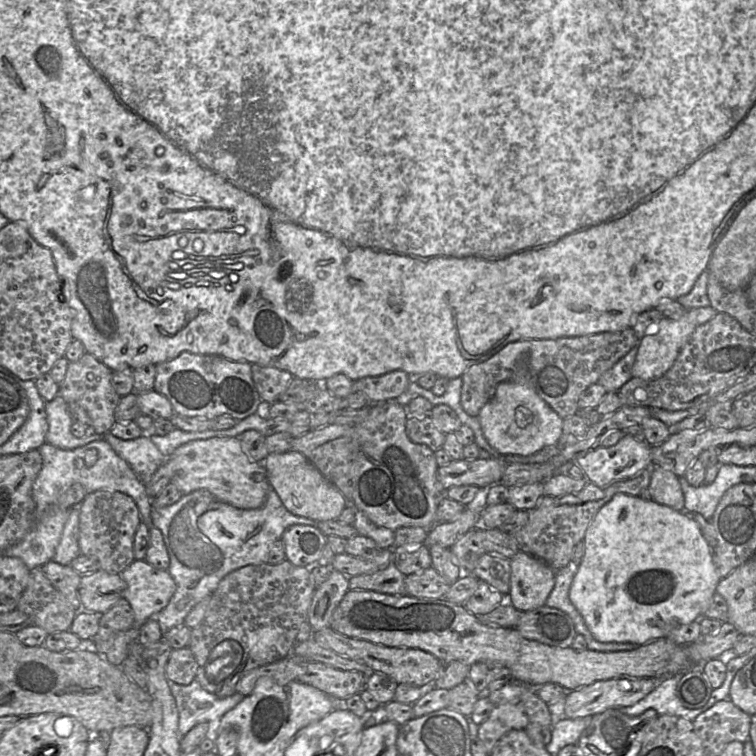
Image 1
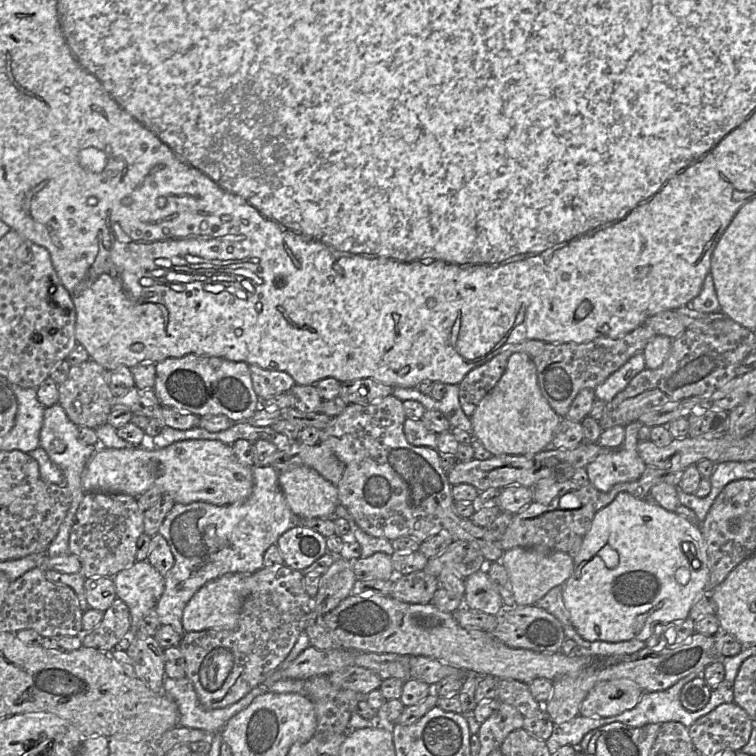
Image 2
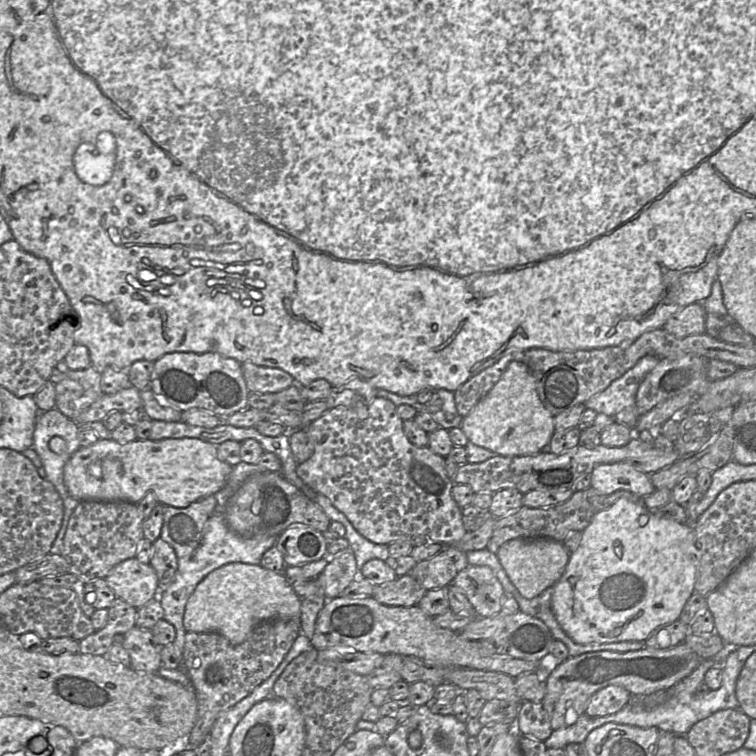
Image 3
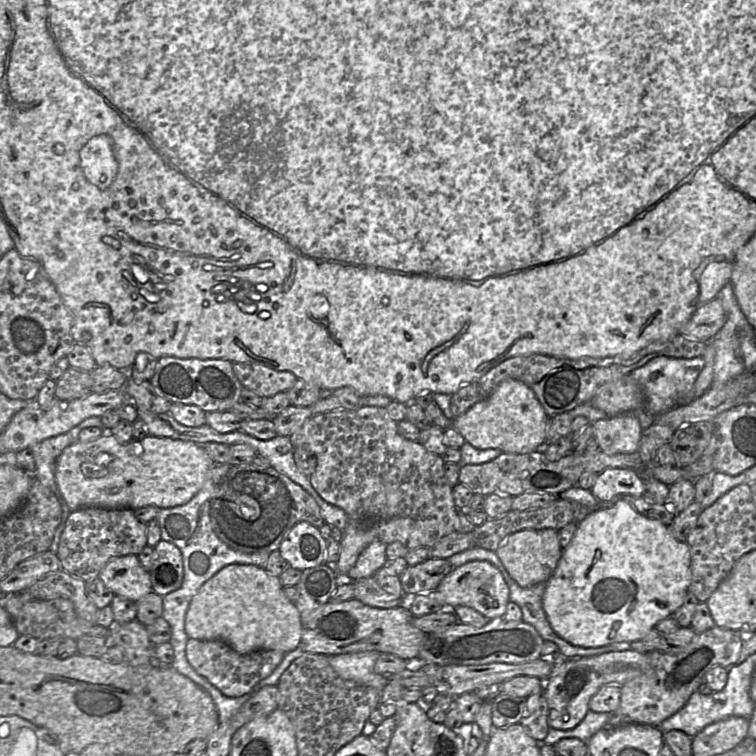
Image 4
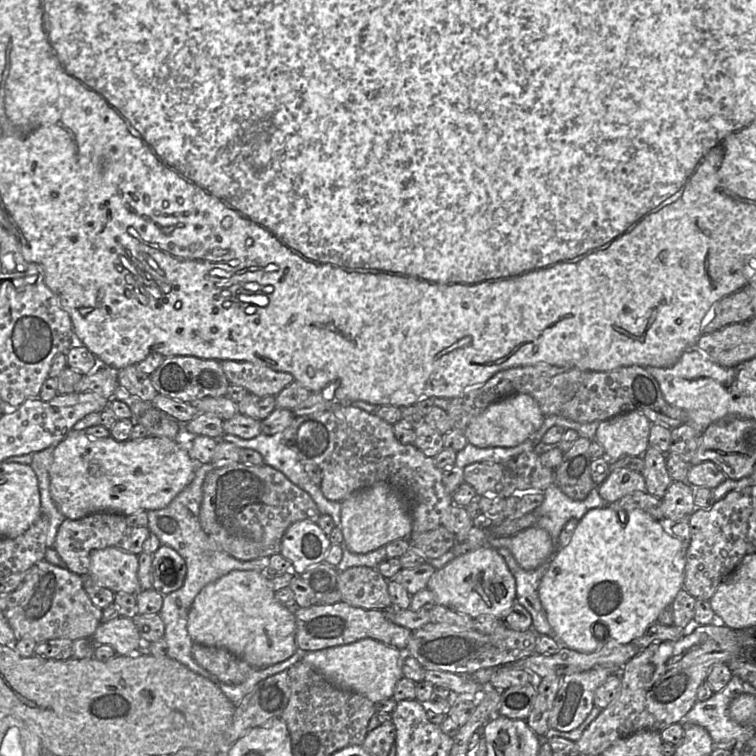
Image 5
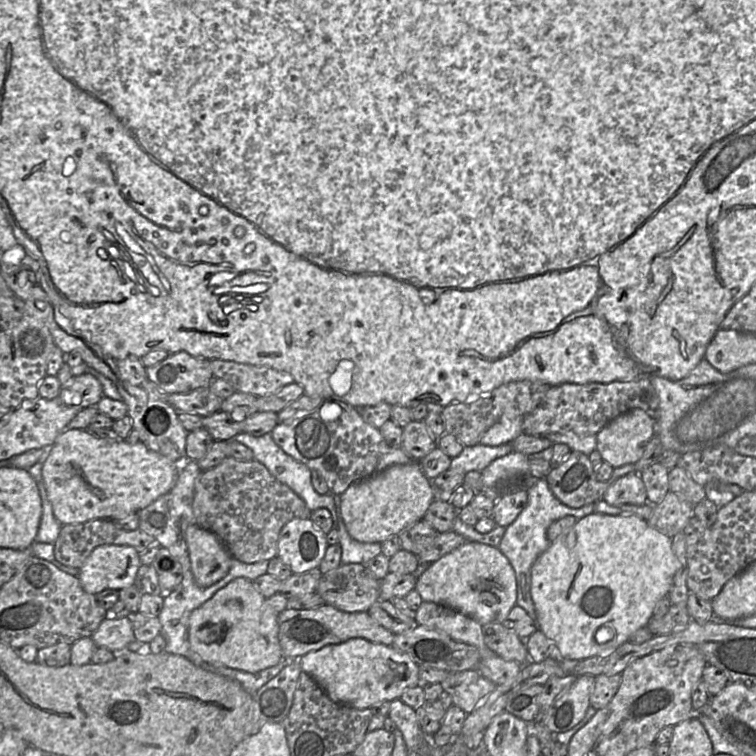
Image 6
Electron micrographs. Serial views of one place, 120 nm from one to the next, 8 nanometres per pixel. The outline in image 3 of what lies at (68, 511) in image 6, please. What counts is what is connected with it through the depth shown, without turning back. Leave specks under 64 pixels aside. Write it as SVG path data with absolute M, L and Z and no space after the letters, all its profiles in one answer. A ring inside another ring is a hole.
M165 438L157 441L136 439L128 443L99 439L73 453L64 466L63 479L69 494L78 501L128 501L137 504L147 494L154 494L158 502L165 506L186 508L220 491L231 471L232 466L218 458L217 446L198 438Z

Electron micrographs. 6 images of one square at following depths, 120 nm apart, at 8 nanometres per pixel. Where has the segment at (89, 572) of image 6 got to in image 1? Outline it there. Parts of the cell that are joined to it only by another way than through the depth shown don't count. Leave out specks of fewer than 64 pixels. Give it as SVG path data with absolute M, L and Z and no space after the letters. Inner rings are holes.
M134 560L121 576L127 584L124 598L131 605L135 625L140 627L164 609L176 591L168 570L160 570L146 560Z

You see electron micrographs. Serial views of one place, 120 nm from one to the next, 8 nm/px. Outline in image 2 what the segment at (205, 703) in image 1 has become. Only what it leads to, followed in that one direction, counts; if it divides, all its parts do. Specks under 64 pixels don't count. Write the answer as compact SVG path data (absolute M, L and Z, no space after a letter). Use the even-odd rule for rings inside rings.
M187 678L164 680L165 693L176 703L179 710L179 725L208 733L219 733L224 725L237 713L247 708L270 685L259 685L237 703L220 709L205 709L196 694L192 682Z

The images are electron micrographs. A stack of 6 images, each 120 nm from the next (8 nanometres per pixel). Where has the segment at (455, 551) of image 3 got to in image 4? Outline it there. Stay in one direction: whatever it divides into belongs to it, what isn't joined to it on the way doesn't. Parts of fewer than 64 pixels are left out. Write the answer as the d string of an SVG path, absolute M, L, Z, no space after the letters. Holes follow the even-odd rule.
M429 558L417 565L408 566L400 575L404 596L410 599L416 594L436 590L452 570L452 565L444 558Z

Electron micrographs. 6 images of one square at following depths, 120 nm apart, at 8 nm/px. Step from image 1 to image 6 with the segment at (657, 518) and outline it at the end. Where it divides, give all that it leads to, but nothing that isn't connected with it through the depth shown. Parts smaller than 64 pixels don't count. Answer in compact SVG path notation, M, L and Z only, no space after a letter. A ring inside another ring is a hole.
M593 512L578 519L572 529L576 535L572 548L566 545L569 531L566 529L537 557L531 567L530 590L537 629L555 643L555 655L559 658L581 660L606 656L648 624L656 603L668 597L679 561L672 548L672 538L632 513L609 515Z

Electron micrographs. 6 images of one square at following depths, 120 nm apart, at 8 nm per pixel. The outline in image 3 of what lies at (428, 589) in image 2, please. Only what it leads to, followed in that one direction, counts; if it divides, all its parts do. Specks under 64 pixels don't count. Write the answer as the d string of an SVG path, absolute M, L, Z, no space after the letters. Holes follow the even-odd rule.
M410 574L397 577L394 581L375 585L372 597L387 606L416 606L425 595L426 589Z

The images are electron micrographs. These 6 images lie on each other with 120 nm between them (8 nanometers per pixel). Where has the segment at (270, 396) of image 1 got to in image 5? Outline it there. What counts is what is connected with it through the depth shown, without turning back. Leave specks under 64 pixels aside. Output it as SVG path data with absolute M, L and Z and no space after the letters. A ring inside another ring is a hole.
M220 361L228 381L245 388L257 396L276 396L294 381L294 377L283 371L250 361Z

